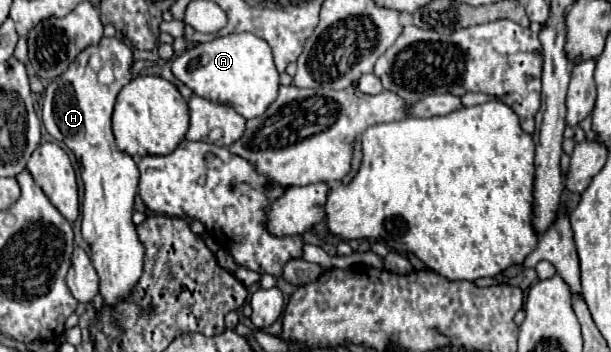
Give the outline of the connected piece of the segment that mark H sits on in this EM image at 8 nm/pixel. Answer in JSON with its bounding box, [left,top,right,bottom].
[42,37,144,305]

